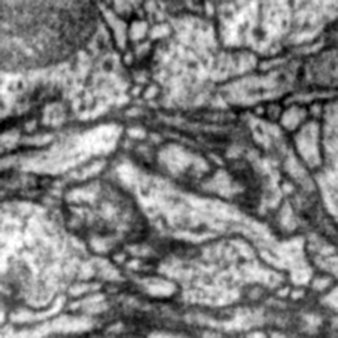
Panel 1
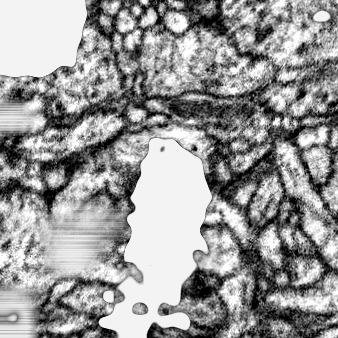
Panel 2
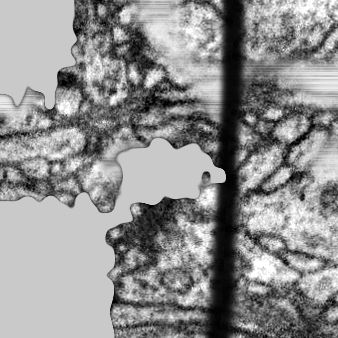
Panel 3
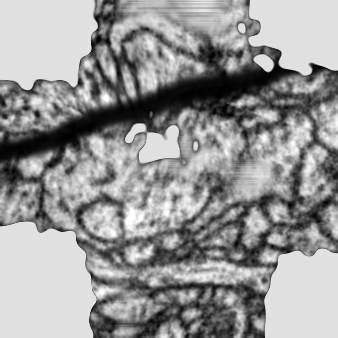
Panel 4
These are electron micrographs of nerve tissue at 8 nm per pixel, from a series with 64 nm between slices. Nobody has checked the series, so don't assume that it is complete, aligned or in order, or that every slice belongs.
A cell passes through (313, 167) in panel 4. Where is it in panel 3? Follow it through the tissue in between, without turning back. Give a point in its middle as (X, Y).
(307, 150)

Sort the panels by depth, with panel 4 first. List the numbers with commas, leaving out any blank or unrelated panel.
4, 2, 1, 3

